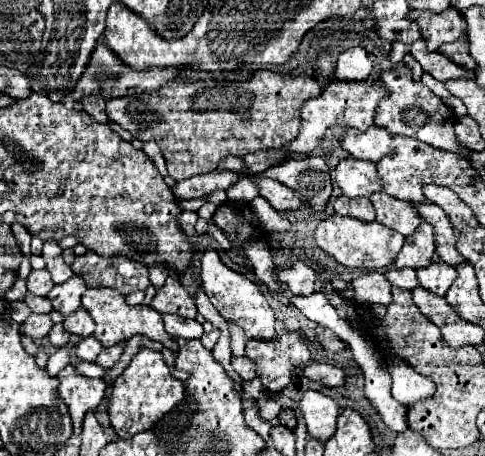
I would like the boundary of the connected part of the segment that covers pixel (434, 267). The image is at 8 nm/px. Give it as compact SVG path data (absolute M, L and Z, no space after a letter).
M439 261L439 263L431 263L429 267L417 269L417 279L419 279L421 287L425 287L437 295L445 295L447 289L457 279L457 271L451 265L445 265L443 261Z

